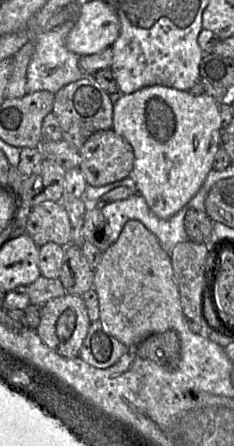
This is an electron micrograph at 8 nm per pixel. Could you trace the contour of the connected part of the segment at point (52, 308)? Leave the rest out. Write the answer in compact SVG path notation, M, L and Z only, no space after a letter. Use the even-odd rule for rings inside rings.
M64 294L53 298L42 306L40 323L36 329L41 340L49 348L65 357L79 356L82 344L88 334L91 321L82 296Z

